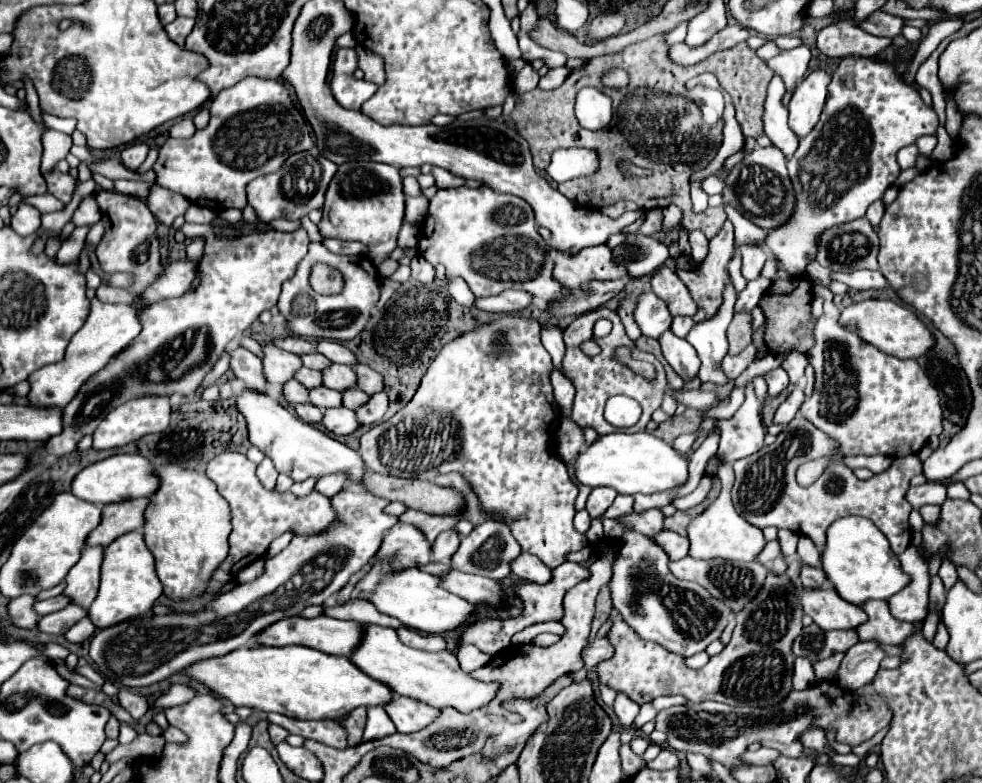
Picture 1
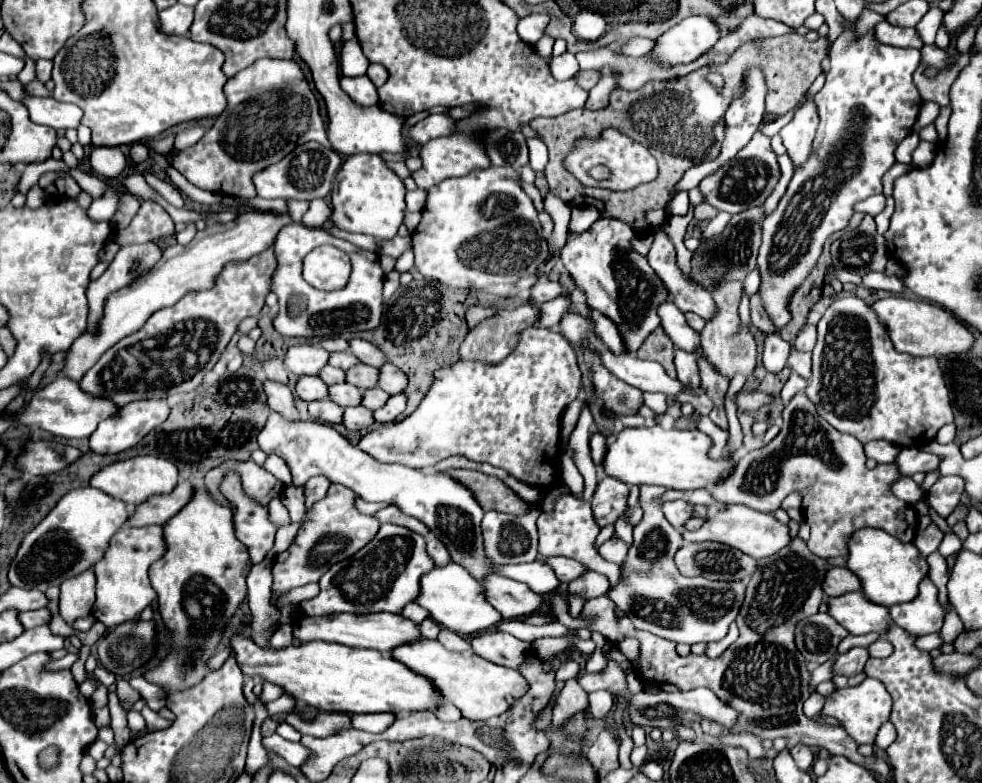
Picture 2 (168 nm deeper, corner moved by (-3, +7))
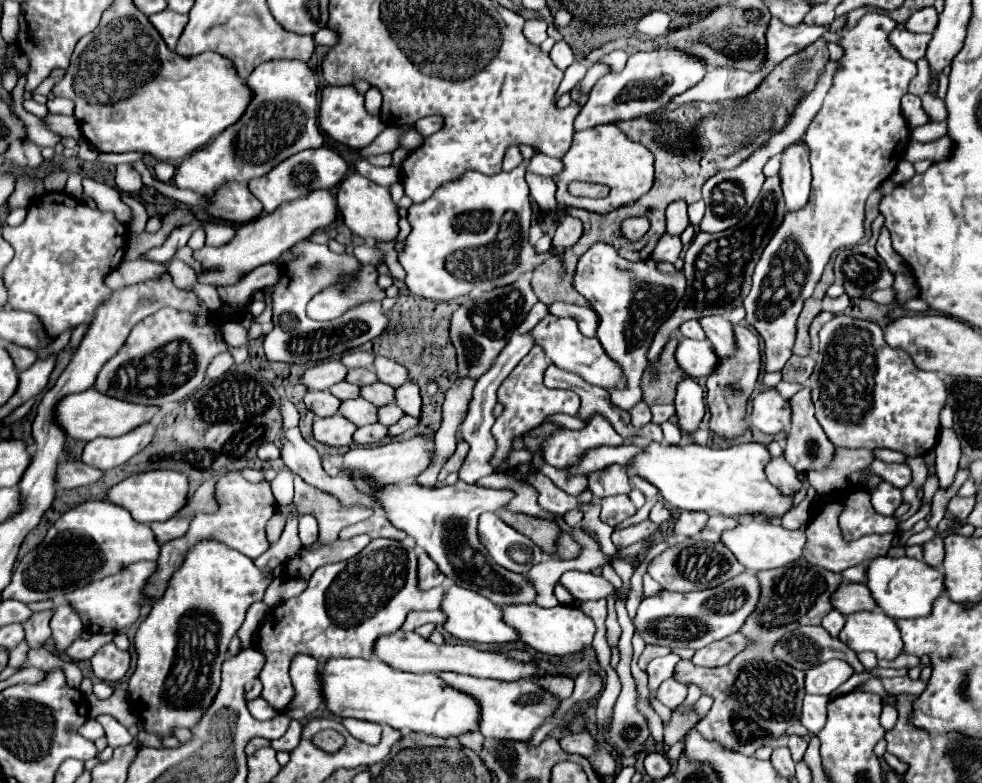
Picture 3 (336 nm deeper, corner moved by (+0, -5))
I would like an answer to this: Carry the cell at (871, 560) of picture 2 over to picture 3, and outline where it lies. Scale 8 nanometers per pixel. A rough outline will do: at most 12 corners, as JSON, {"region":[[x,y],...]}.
{"region":[[882,556],[866,586],[896,620],[930,616],[944,574],[922,560]]}

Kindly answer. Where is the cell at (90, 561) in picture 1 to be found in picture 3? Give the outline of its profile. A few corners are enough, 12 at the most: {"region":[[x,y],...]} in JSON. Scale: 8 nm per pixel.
{"region":[[68,604],[56,608],[50,628],[58,652],[82,636],[82,622]]}

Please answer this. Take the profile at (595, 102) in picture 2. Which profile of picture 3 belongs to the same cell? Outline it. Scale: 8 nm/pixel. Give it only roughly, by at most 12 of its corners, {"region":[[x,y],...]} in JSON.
{"region":[[636,52],[594,84],[576,130],[648,118],[698,84],[702,60]]}

